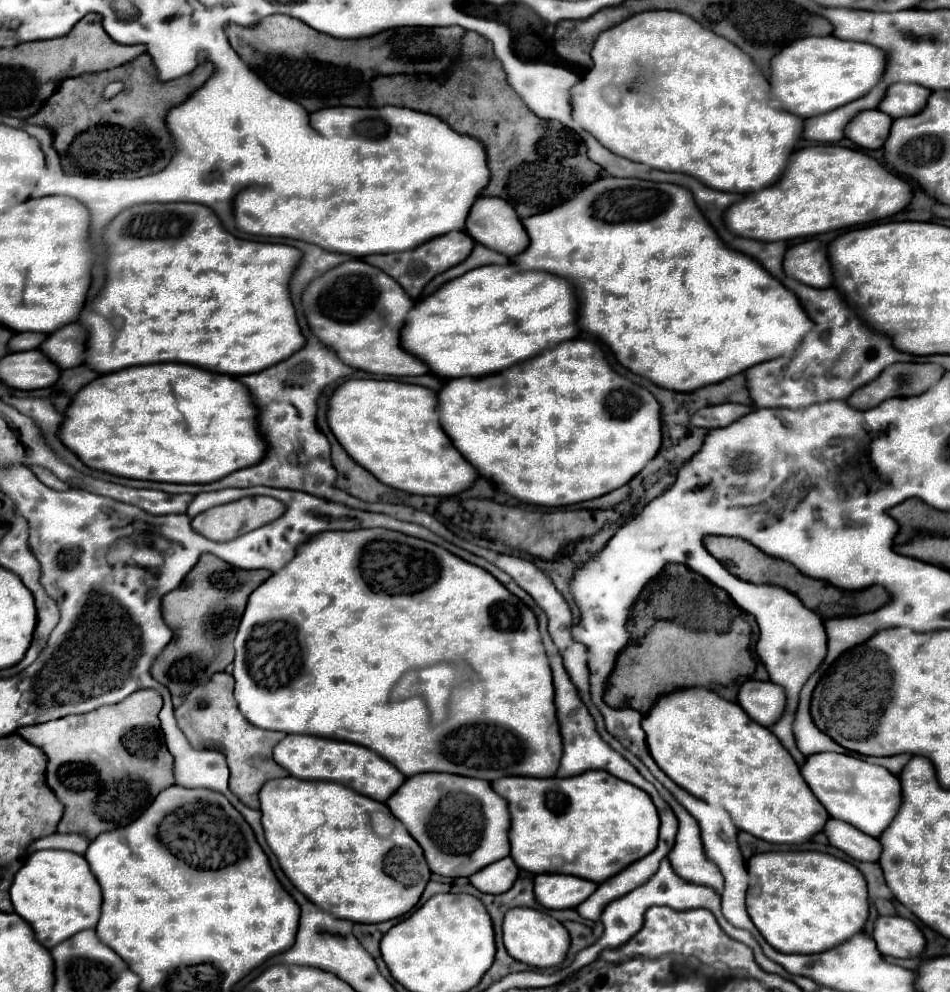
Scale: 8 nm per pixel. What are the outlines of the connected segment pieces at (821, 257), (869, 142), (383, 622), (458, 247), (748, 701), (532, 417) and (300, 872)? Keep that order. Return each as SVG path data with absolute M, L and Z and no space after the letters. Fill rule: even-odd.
M817 239L791 245L783 257L783 271L787 277L793 277L809 287L825 289L833 285L827 247Z
M877 109L859 111L851 123L845 125L845 137L863 149L879 149L887 139L893 119Z
M389 529L325 531L313 535L309 543L297 547L297 555L291 563L273 573L251 593L241 625L255 627L245 645L251 675L245 671L233 673L235 699L245 719L255 727L335 737L365 745L383 755L383 759L393 763L405 777L445 771L495 781L503 775L553 777L559 767L563 745L555 719L551 667L537 631L535 615L493 575L487 575L481 567L429 541ZM373 543L377 543L377 563L373 559L375 553L369 551ZM299 647L303 665L297 677L291 679L297 667ZM437 663L461 667L465 683L451 693L447 719L433 725L427 703L423 707L423 697L417 695L395 701L391 699L391 691L403 673Z
M451 231L447 235L439 235L439 239L429 239L427 243L421 243L421 247L415 247L411 251L401 251L401 253L387 253L387 255L367 255L363 261L371 263L373 267L379 267L387 275L391 275L411 299L417 299L423 291L423 287L439 273L447 271L453 265L459 265L461 261L467 259L471 253L475 241L465 233L465 231Z
M749 679L739 687L737 703L759 725L771 727L771 723L775 723L779 715L783 715L785 691L771 681Z
M571 339L571 341L563 341L559 345L555 345L553 349L533 357L533 359L527 359L523 363L517 363L515 367L509 367L505 371L499 371L495 375L487 375L487 377L467 377L467 379L451 379L437 395L437 413L439 413L439 421L441 421L441 427L443 431L447 433L447 437L451 439L451 443L455 445L455 449L477 469L477 473L485 479L489 479L491 483L495 483L495 487L501 491L501 493L507 493L523 503L529 503L529 505L539 505L539 507L567 507L567 505L573 505L573 503L583 503L583 501L589 501L589 499L595 499L595 497L601 497L603 493L609 493L613 489L619 489L621 485L625 485L631 477L635 477L653 457L655 453L659 451L661 447L661 421L659 421L659 403L655 401L655 397L627 381L625 377L617 375L603 351L591 343L591 341L583 341L583 339Z
M297 777L267 781L259 791L259 801L265 839L277 855L281 869L319 909L353 923L381 923L405 915L419 901L431 871L419 843L407 833L403 823L391 815L385 803L359 795L335 781L301 781ZM393 849L409 849L409 865L387 865L385 857Z

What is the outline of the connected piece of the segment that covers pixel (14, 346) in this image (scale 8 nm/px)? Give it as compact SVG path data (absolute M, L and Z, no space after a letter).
M15 333L9 343L7 349L9 351L29 351L29 349L37 349L39 343L43 343L47 335L35 335L35 333Z

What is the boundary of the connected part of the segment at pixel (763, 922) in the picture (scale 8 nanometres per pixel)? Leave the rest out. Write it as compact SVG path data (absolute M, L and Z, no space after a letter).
M819 851L757 853L747 863L747 911L765 941L781 953L821 953L859 933L869 915L867 883L857 867Z

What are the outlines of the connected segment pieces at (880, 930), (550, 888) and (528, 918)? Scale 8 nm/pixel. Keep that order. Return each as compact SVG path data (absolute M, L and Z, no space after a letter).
M899 915L879 917L873 925L873 939L877 949L889 957L919 957L925 949L925 937L919 927Z
M535 875L535 897L547 909L573 909L595 887L595 883L575 875Z
M513 907L505 913L503 919L503 941L511 957L527 965L545 969L559 965L569 949L569 931L551 915L531 909L531 907Z

